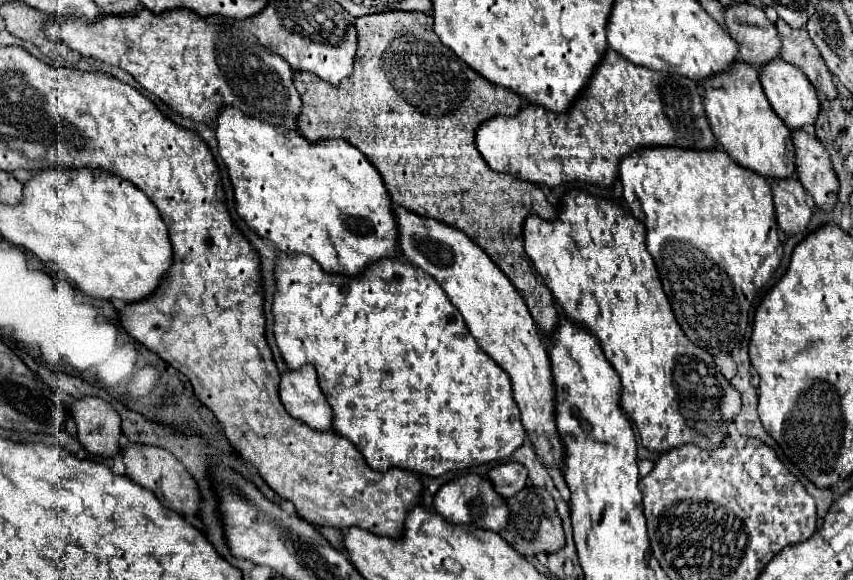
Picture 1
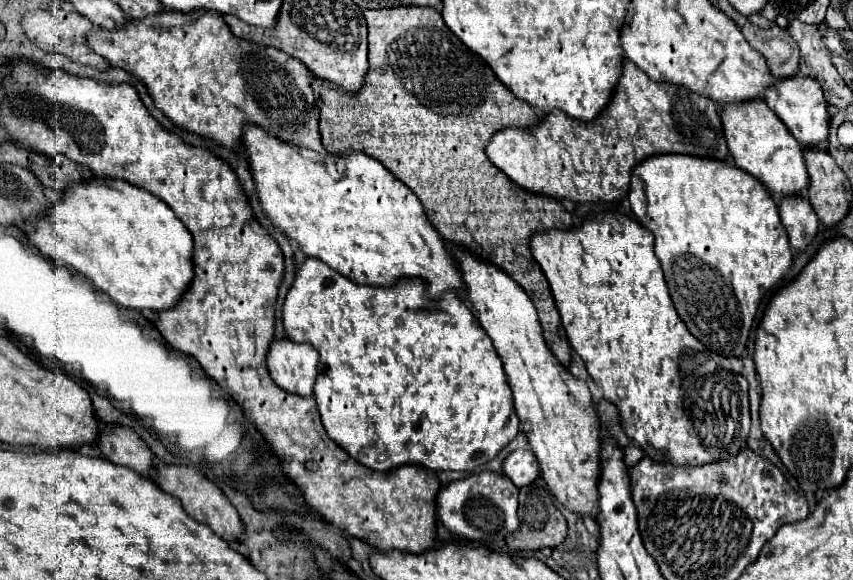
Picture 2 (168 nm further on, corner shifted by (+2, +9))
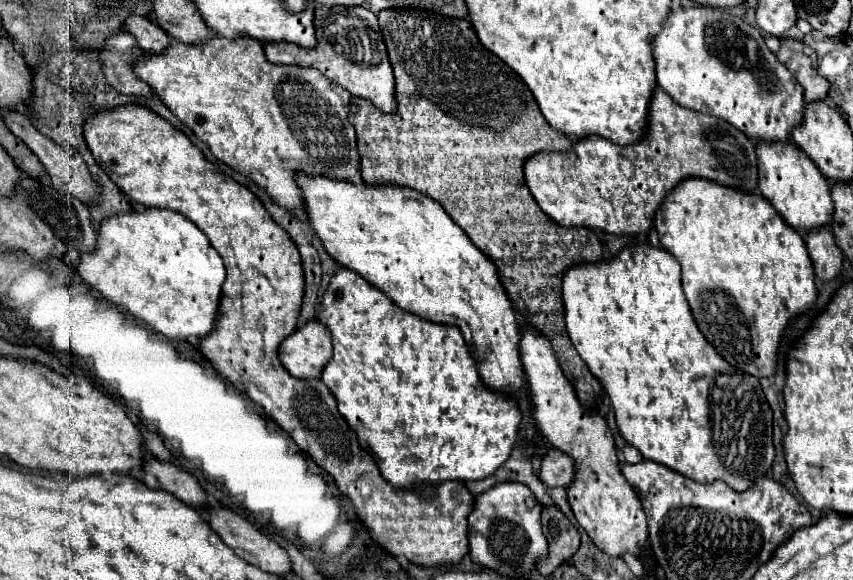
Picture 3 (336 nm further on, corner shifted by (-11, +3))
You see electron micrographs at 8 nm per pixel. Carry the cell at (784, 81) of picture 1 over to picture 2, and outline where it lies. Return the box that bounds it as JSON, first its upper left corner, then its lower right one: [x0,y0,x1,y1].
[765,74,829,150]

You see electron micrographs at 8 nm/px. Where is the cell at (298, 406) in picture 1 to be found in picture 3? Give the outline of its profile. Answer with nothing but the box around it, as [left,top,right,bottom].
[278,320,332,380]

